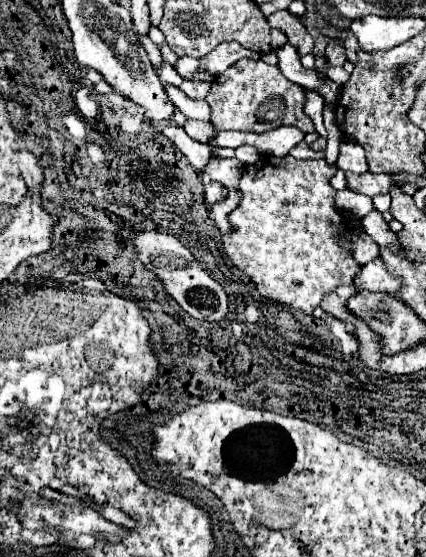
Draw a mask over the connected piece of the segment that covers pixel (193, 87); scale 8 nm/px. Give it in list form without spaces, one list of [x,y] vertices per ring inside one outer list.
[[[185,80],[179,84],[179,90],[185,92],[185,96],[193,98],[193,100],[203,100],[209,92],[209,82],[191,82],[191,80]]]

